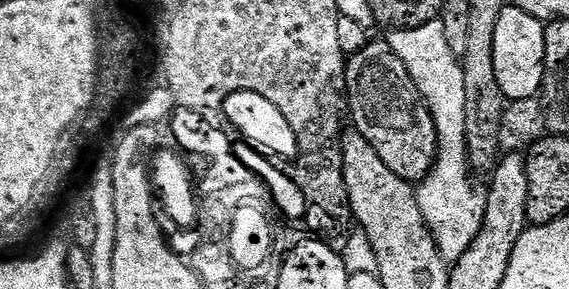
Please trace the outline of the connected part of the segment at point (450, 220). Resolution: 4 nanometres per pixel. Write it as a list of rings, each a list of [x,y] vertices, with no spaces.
[[[439,19],[414,29],[394,29],[387,40],[391,51],[403,59],[403,67],[407,67],[435,119],[437,162],[425,180],[416,186],[417,202],[446,262],[456,263],[463,251],[475,243],[485,225],[486,195],[482,186],[480,189],[465,177],[457,177],[453,181],[453,173],[465,173],[471,169],[467,139],[467,90],[463,88],[461,63],[451,47],[447,47],[447,35],[443,35],[443,23]]]

